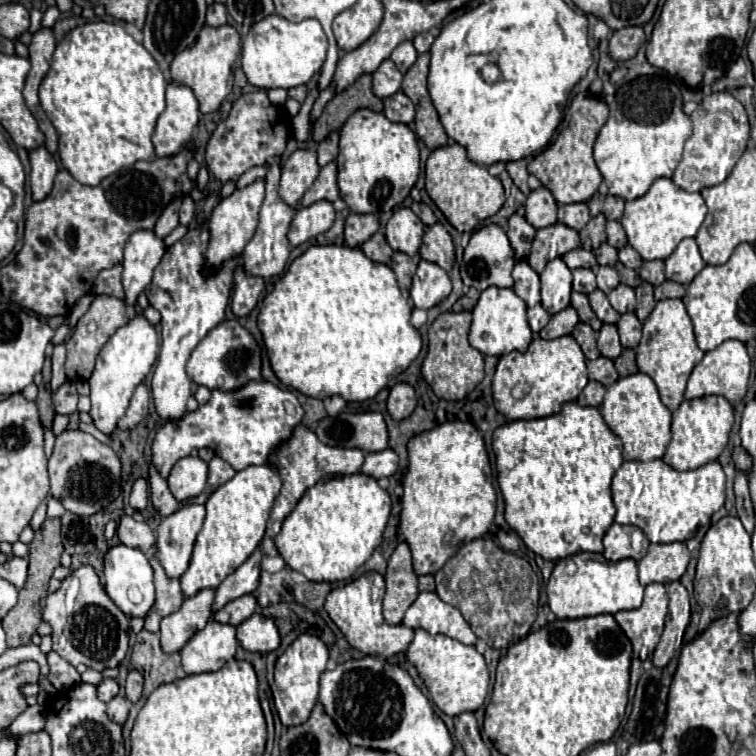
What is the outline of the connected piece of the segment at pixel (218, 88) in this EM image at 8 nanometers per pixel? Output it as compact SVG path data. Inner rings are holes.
M224 24L222 28L210 28L204 26L202 32L198 34L196 42L182 50L174 60L172 60L172 82L174 84L184 84L194 90L194 96L200 102L200 112L214 112L222 104L222 100L228 96L232 90L232 66L240 54L240 34L234 26Z

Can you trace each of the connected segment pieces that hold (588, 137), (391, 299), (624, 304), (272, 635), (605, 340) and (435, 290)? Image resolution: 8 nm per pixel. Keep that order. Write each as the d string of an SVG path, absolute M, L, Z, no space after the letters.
M592 92L576 94L574 100L570 102L570 106L566 108L566 114L558 128L556 140L546 150L536 154L532 158L532 162L528 164L528 172L534 174L554 194L558 204L586 202L596 194L596 190L602 182L602 174L594 162L592 146L596 142L600 128L608 120L608 114L610 114L608 104L602 98L594 96Z
M326 244L310 246L288 266L274 290L264 298L258 328L264 336L272 370L282 384L320 400L338 394L348 402L362 402L374 398L420 354L422 338L410 324L410 312L412 308L402 296L390 266L372 262L360 248Z
M618 284L618 286L608 294L608 300L610 300L612 308L614 308L616 312L620 312L620 314L634 312L636 296L634 296L634 288L630 288L630 286Z
M258 612L238 626L238 640L248 652L268 654L280 646L280 634L274 620Z
M604 324L600 328L600 336L598 336L598 350L602 356L614 360L620 356L622 352L622 346L620 346L620 340L618 340L618 330L614 324Z
M420 260L418 270L414 274L412 288L410 288L410 298L414 292L414 306L428 310L438 302L442 302L450 294L450 290L452 290L452 284L446 270L442 270L434 262Z

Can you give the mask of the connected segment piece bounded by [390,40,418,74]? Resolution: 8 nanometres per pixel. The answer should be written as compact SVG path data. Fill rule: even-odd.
M408 40L408 42L398 44L398 48L394 48L394 52L392 52L390 58L392 58L394 64L398 66L398 70L404 74L404 72L416 62L416 56L418 56L418 52L416 52L414 44Z

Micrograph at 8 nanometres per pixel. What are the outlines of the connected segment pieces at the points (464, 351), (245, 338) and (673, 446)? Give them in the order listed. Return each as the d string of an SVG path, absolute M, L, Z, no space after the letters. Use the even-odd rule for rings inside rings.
M444 312L428 330L428 354L422 364L422 376L438 398L462 400L484 378L484 356L468 344L472 314L470 312Z
M224 320L194 348L186 364L186 372L198 386L232 392L234 388L242 388L242 384L248 384L250 380L262 380L262 352L254 336L244 326L240 326L238 320Z
M702 396L694 400L684 400L672 416L672 440L662 460L676 470L694 470L716 460L728 444L732 424L734 410L724 396Z

